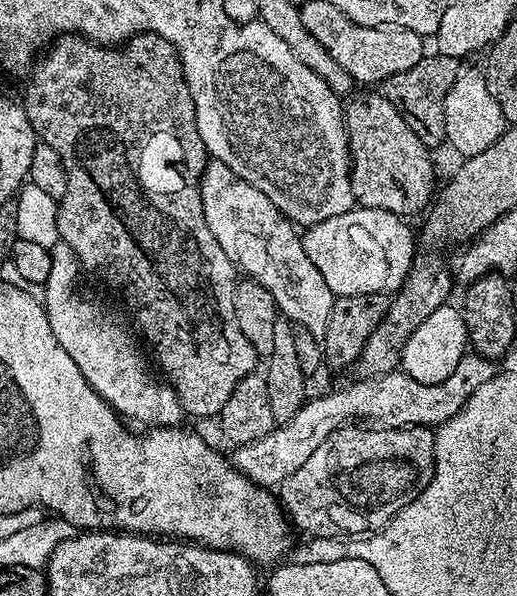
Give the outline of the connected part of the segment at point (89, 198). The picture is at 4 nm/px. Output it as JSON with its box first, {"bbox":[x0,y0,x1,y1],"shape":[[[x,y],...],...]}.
{"bbox":[23,32,259,417],"shape":[[[141,32],[140,35],[131,37],[120,46],[102,46],[76,34],[62,34],[48,45],[44,55],[32,65],[28,76],[23,107],[33,127],[33,134],[40,143],[55,150],[67,174],[67,190],[57,206],[60,243],[72,250],[78,265],[84,271],[86,268],[91,275],[98,276],[125,303],[126,310],[133,315],[133,320],[137,323],[136,331],[140,339],[144,341],[147,348],[149,343],[154,356],[152,359],[155,364],[157,359],[157,364],[161,367],[160,375],[164,377],[181,403],[182,413],[186,417],[216,417],[223,408],[223,402],[227,402],[227,398],[231,396],[231,390],[235,390],[237,383],[250,376],[258,367],[259,354],[235,326],[231,314],[235,269],[233,263],[223,254],[219,242],[215,242],[203,214],[199,181],[201,171],[205,169],[207,163],[207,153],[199,138],[197,123],[193,121],[193,103],[185,86],[185,79],[181,77],[181,65],[177,61],[176,52],[169,42],[159,38],[154,32]]]}

